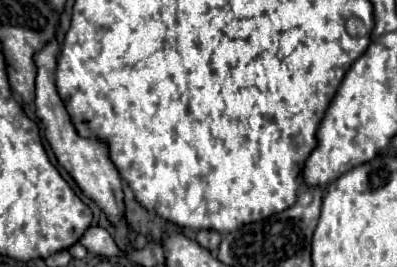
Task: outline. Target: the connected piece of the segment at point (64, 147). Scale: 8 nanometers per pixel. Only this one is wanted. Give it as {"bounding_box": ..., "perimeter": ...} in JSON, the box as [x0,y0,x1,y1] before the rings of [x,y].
{"bounding_box":[35,42,125,226],"perimeter":[[[49,42],[43,50],[39,50],[35,54],[35,62],[39,66],[37,72],[37,98],[35,98],[35,114],[41,120],[43,128],[45,128],[45,138],[51,144],[57,162],[71,174],[71,178],[77,182],[77,186],[81,188],[81,192],[91,198],[107,216],[107,220],[113,226],[119,226],[123,216],[125,216],[125,202],[123,202],[123,184],[119,178],[119,172],[115,168],[115,164],[111,162],[109,154],[107,154],[107,146],[105,142],[97,142],[97,140],[89,140],[89,138],[81,138],[75,132],[75,126],[71,124],[71,118],[65,110],[65,104],[61,102],[57,88],[55,88],[55,66],[57,66],[57,42]]]}

